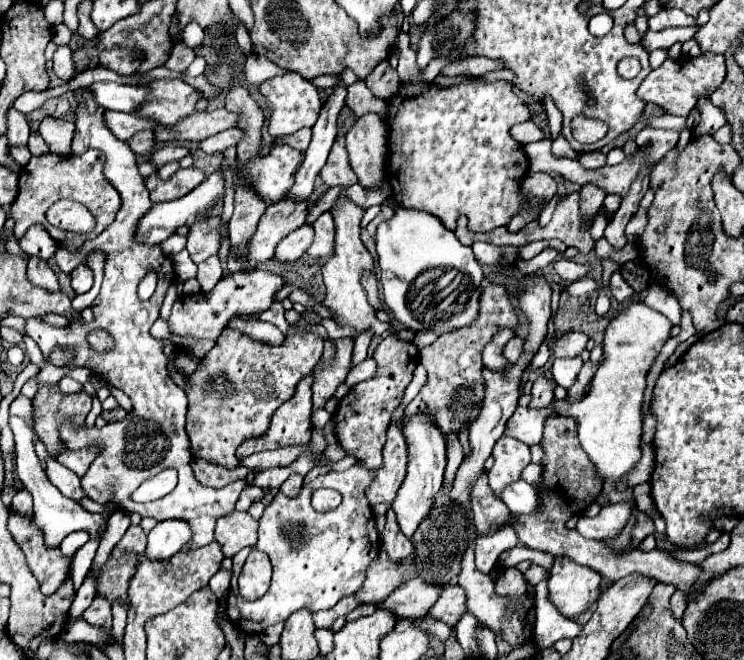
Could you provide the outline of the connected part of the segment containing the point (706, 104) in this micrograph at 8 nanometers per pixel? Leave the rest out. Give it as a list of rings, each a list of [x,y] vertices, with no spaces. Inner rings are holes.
[[[699,98],[697,106],[699,106],[701,113],[701,121],[699,126],[697,126],[697,132],[693,132],[695,135],[713,134],[726,124],[724,112],[720,108],[715,107],[709,98]]]

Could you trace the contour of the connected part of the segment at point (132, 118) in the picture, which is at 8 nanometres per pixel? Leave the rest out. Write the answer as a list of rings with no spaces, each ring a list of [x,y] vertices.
[[[104,110],[104,122],[110,128],[110,132],[118,138],[118,140],[128,140],[132,134],[136,134],[138,130],[144,128],[156,128],[158,124],[154,124],[152,120],[140,118],[136,114],[126,114],[126,112],[114,112],[114,110]]]

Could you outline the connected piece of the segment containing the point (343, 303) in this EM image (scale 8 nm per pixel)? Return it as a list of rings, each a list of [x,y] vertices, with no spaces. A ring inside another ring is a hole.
[[[344,196],[338,198],[338,202],[330,210],[330,214],[334,216],[336,238],[334,238],[334,254],[322,266],[324,284],[326,284],[324,306],[334,312],[334,320],[340,322],[340,324],[350,324],[358,332],[364,332],[366,328],[372,328],[374,334],[382,334],[382,332],[390,332],[390,324],[380,322],[376,318],[376,312],[368,304],[366,292],[364,292],[364,288],[360,284],[362,270],[372,270],[374,268],[374,260],[372,260],[370,252],[364,248],[364,244],[360,240],[360,226],[358,224],[360,224],[364,212],[366,212],[364,208],[356,206],[352,200],[348,200]]]

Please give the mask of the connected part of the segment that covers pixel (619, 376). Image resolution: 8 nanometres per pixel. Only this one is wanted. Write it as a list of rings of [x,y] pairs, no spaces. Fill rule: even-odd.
[[[634,302],[626,308],[626,312],[622,312],[618,318],[614,318],[604,334],[604,364],[598,368],[592,384],[590,394],[582,400],[582,402],[568,402],[564,406],[564,400],[552,400],[552,408],[556,414],[562,416],[572,416],[578,422],[578,438],[582,448],[586,450],[586,454],[590,456],[590,460],[594,462],[598,474],[602,474],[604,480],[604,488],[602,494],[610,498],[612,504],[620,502],[620,500],[632,500],[632,490],[624,490],[618,492],[616,490],[616,482],[628,474],[628,470],[632,470],[632,466],[638,462],[640,458],[640,434],[642,434],[642,396],[644,396],[644,388],[646,388],[646,374],[650,370],[650,366],[654,364],[660,348],[664,346],[664,342],[670,338],[670,328],[672,324],[668,322],[666,316],[662,316],[660,312],[644,306],[644,302]]]

